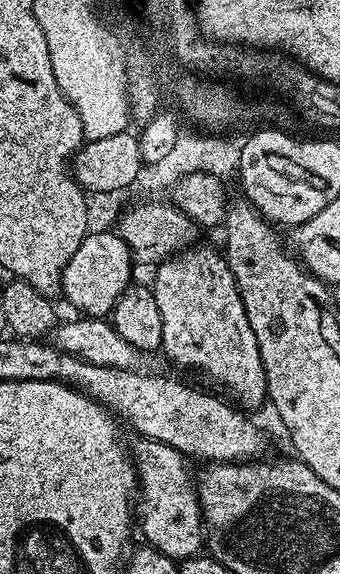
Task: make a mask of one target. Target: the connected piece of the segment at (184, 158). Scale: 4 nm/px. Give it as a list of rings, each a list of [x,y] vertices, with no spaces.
[[[199,129],[193,130],[195,131],[182,130],[178,132],[170,154],[161,159],[159,163],[142,165],[132,180],[130,190],[134,192],[139,190],[161,191],[167,187],[171,189],[188,174],[199,172],[211,173],[227,179],[231,175],[236,176],[241,168],[245,137],[242,134],[217,137]]]

